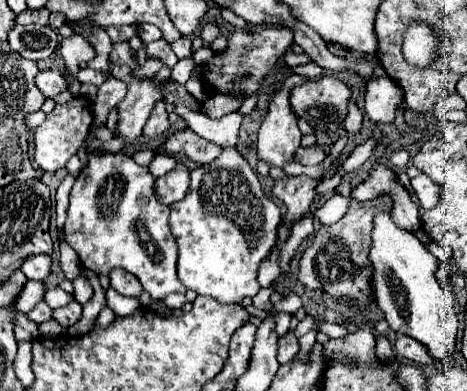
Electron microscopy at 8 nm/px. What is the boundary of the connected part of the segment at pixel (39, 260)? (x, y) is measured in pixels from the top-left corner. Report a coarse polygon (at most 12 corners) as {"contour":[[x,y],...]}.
{"contour":[[34,255],[22,263],[28,279],[42,281],[50,273],[48,255]]}

